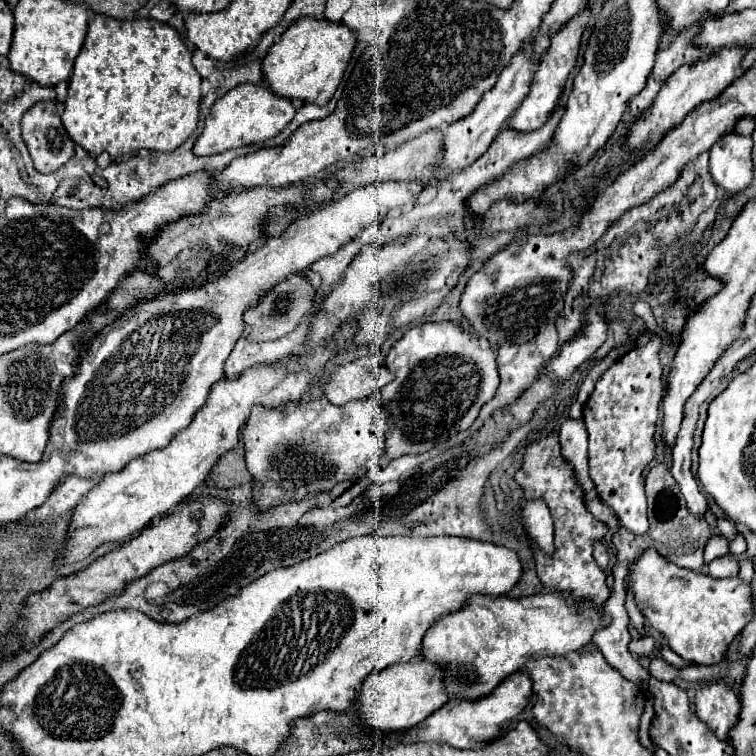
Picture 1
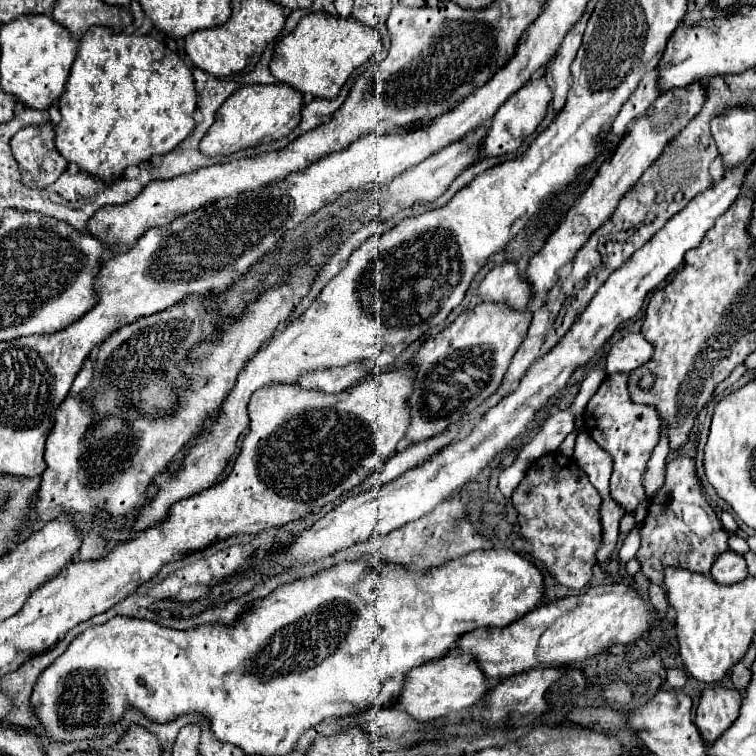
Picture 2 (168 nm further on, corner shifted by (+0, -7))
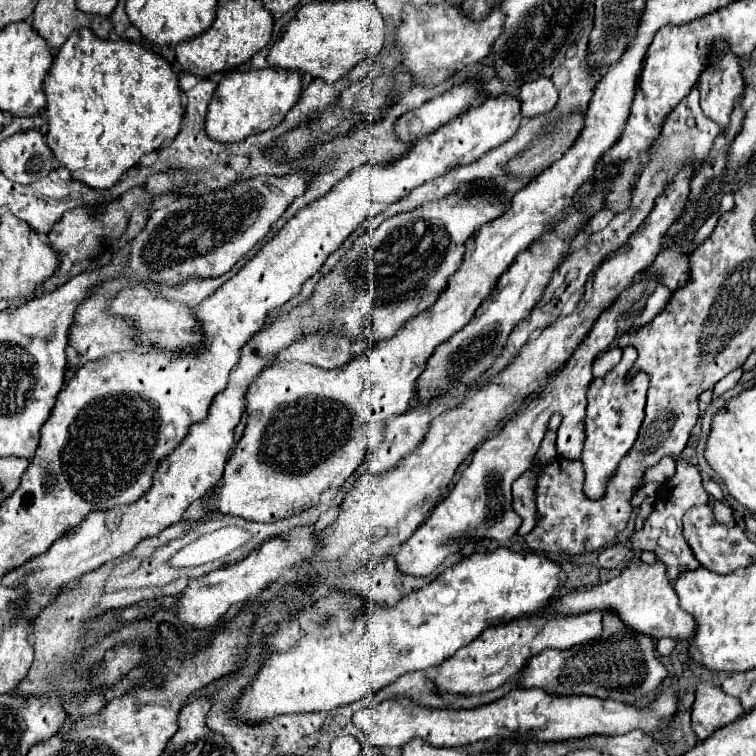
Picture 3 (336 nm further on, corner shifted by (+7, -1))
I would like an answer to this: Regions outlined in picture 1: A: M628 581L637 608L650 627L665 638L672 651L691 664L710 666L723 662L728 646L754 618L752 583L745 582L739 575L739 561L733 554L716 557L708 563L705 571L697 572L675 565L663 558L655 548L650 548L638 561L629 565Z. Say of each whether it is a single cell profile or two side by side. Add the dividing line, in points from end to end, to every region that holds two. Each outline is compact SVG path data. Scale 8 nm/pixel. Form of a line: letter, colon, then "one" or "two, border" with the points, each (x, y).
A: two, border (705, 572), (717, 578), (738, 575)

